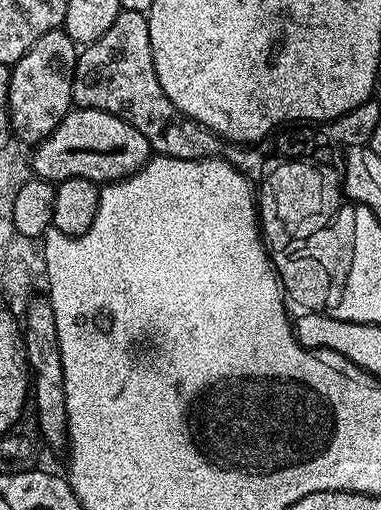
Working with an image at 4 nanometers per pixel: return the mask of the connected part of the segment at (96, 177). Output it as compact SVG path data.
M73 107L62 122L31 153L33 173L39 179L59 182L70 178L93 180L97 186L125 180L153 155L150 142L122 118L93 108Z

